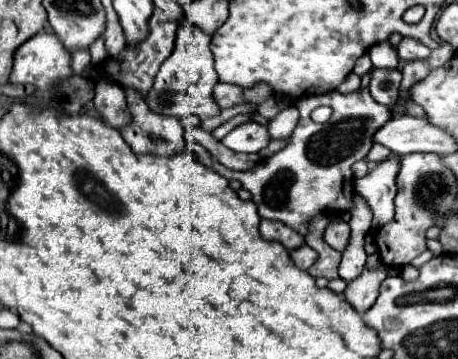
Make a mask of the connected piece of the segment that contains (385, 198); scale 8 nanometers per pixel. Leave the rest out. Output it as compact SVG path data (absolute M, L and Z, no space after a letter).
M400 157L386 159L376 165L366 177L356 179L356 191L372 207L374 219L372 229L380 229L394 217L394 197L396 197L396 173L400 171Z

